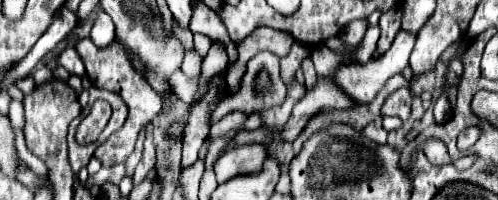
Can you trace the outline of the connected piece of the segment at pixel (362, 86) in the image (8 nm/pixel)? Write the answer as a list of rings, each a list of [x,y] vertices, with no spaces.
[[[399,29],[399,33],[395,35],[395,39],[391,43],[391,49],[381,59],[375,59],[375,61],[365,63],[365,65],[363,63],[341,63],[341,65],[337,65],[331,79],[343,93],[349,95],[349,99],[353,103],[357,103],[357,105],[371,103],[389,77],[393,77],[395,73],[401,73],[403,69],[409,67],[409,55],[413,51],[413,45],[415,45],[415,33]]]

